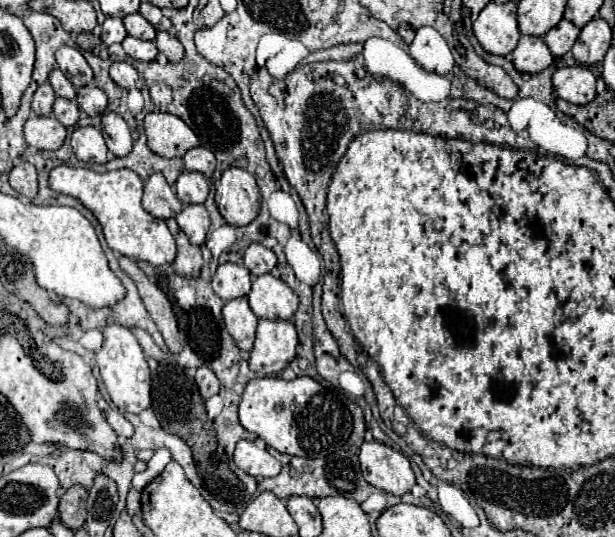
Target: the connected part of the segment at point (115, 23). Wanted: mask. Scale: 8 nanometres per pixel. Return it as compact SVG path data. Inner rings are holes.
M108 16L104 20L104 24L102 24L102 36L100 38L102 38L102 42L106 46L122 42L126 36L128 36L128 32L126 32L126 28L124 28L124 24L122 24L120 18L110 18Z

